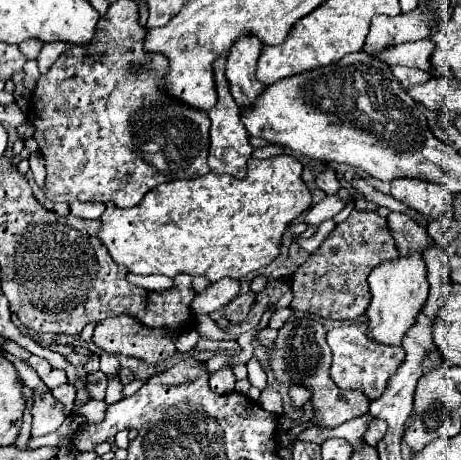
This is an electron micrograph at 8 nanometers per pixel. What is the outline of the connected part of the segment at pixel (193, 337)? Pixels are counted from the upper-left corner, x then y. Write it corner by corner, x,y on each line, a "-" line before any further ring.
192,329
190,333
182,333
178,339
176,339
176,351
178,353
188,353
198,341
198,331

